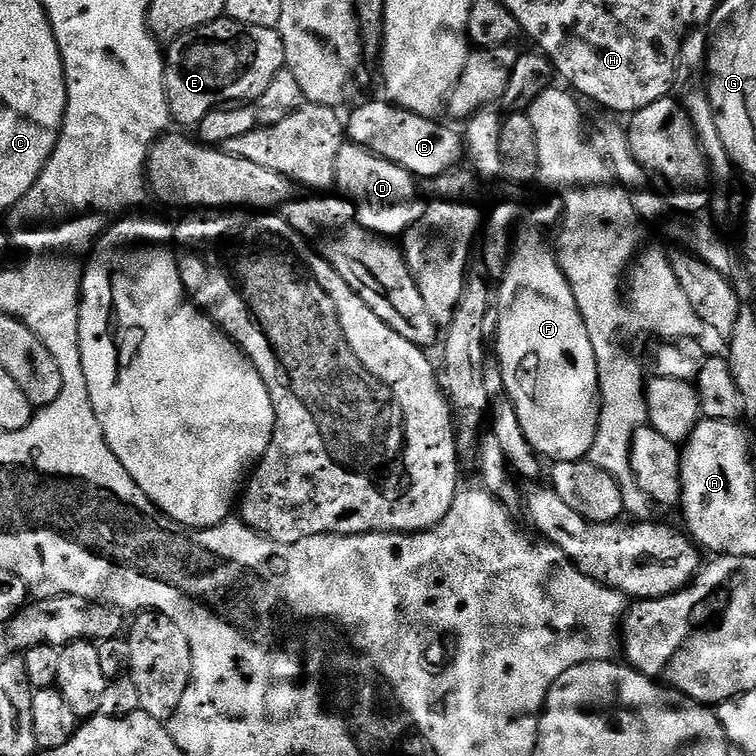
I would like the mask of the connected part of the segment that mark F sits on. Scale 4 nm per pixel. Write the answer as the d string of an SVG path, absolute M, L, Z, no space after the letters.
M528 228L525 232L515 233L514 243L510 248L510 259L507 261L506 267L503 269L504 281L500 284L500 296L498 292L498 312L500 308L500 317L494 320L494 336L496 332L496 356L498 367L502 374L502 382L504 383L504 392L509 400L512 401L514 410L518 410L518 422L522 422L522 434L526 434L526 442L530 442L530 446L535 450L537 456L548 462L558 460L582 460L585 459L590 450L590 446L594 446L594 434L598 430L598 422L600 421L600 387L598 386L598 362L594 358L594 346L590 346L590 334L584 325L582 314L578 310L578 302L574 298L574 290L570 286L570 282L566 278L566 274L562 274L560 263L556 261L555 251L551 247L544 245L544 236L534 229Z

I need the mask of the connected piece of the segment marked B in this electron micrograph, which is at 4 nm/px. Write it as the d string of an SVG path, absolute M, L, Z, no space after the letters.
M379 99L358 105L346 116L346 136L351 143L402 166L402 170L409 172L413 178L424 179L425 182L461 167L465 159L464 137L457 129L455 132L439 124L439 119L419 116L405 108L397 108L387 99Z

